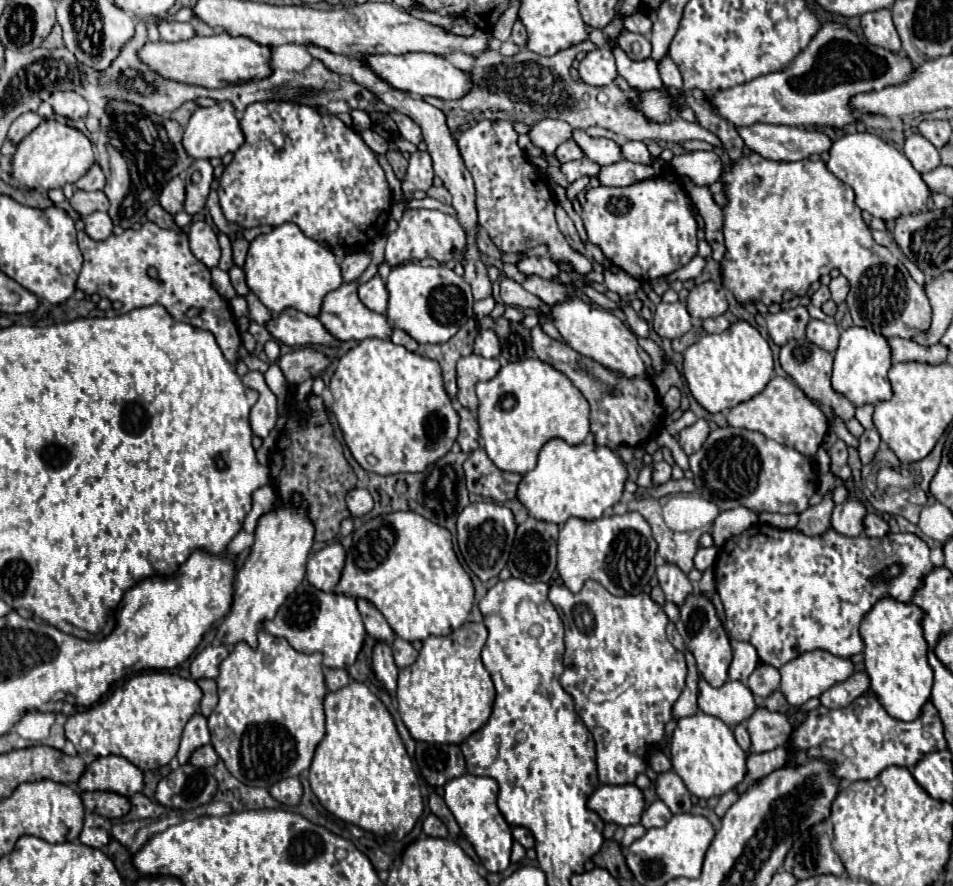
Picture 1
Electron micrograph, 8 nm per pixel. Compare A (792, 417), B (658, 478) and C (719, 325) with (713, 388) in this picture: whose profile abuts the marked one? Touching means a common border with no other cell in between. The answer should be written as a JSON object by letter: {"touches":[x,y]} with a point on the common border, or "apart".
{"A":{"touches":[750,397]},"B":"apart","C":{"touches":[720,331]}}

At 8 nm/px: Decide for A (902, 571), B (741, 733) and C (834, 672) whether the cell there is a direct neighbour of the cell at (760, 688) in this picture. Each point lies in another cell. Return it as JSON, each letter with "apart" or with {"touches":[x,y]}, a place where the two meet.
{"A":{"touches":[770,665]},"B":"apart","C":{"touches":[780,678]}}

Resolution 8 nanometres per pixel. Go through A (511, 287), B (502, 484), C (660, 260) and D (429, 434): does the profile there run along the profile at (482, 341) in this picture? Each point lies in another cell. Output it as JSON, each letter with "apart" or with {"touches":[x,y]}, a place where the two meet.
{"A":"apart","B":"apart","C":"apart","D":"apart"}

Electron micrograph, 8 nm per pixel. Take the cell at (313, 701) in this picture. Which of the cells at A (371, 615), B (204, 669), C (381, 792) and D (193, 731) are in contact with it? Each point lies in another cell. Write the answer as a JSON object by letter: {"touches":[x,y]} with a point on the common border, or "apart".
{"A":"apart","B":{"touches":[220,663]},"C":{"touches":[324,731]},"D":{"touches":[208,730]}}

